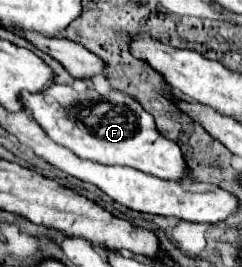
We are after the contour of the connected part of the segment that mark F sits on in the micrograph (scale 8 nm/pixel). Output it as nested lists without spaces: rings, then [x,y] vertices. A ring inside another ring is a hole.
[[[51,84],[39,94],[23,92],[19,102],[53,142],[73,150],[79,158],[113,166],[133,166],[165,180],[185,178],[185,160],[181,160],[177,144],[159,134],[153,116],[127,92],[109,90],[101,96],[93,88],[75,92],[73,86]]]

